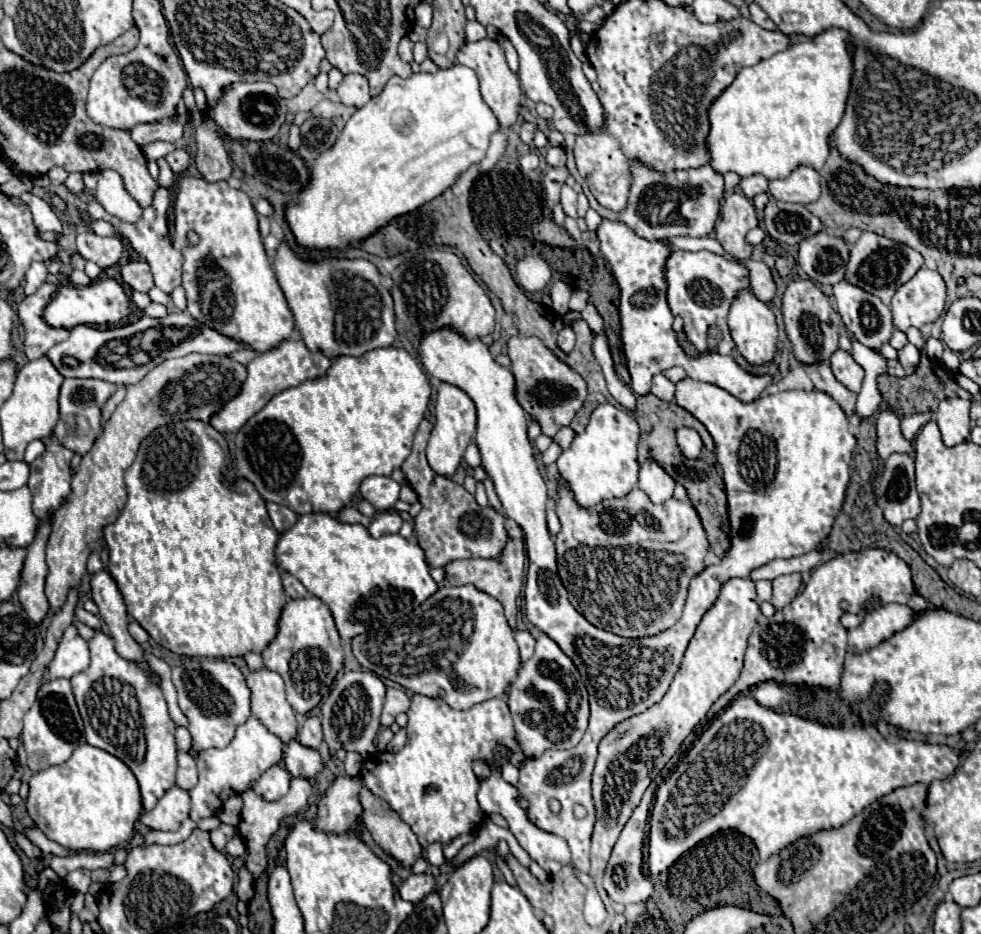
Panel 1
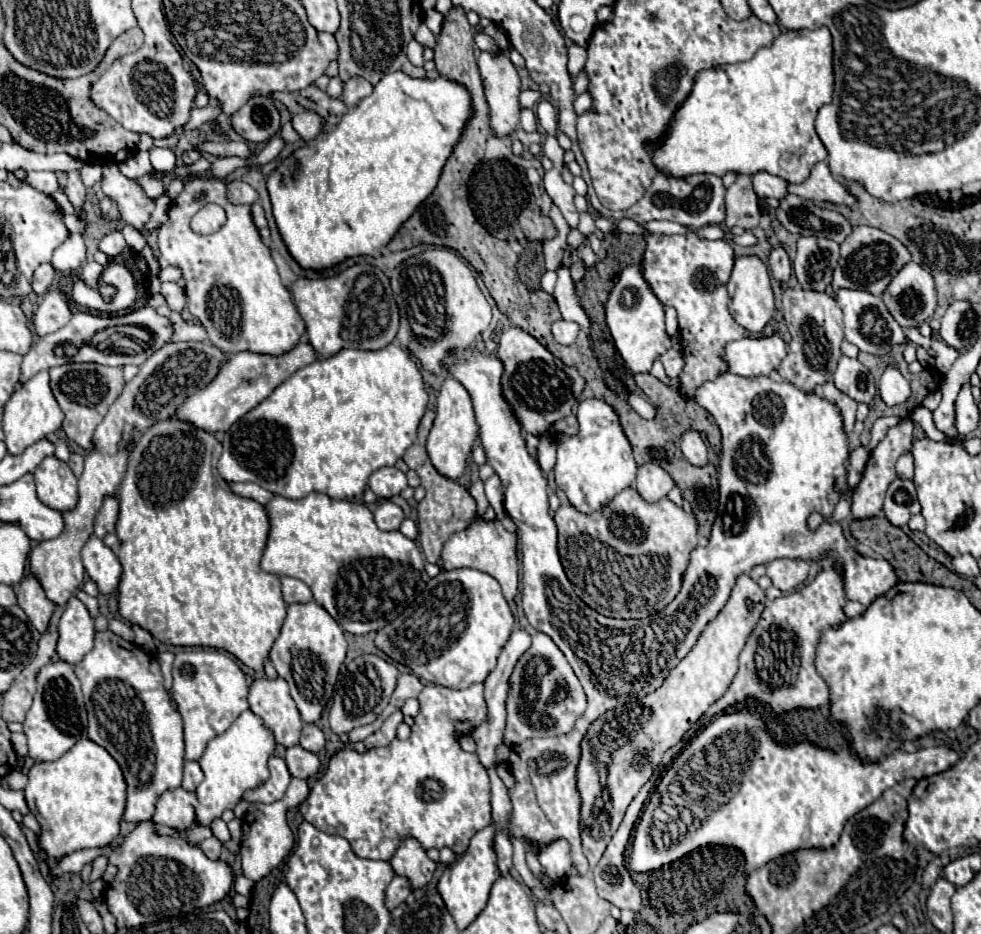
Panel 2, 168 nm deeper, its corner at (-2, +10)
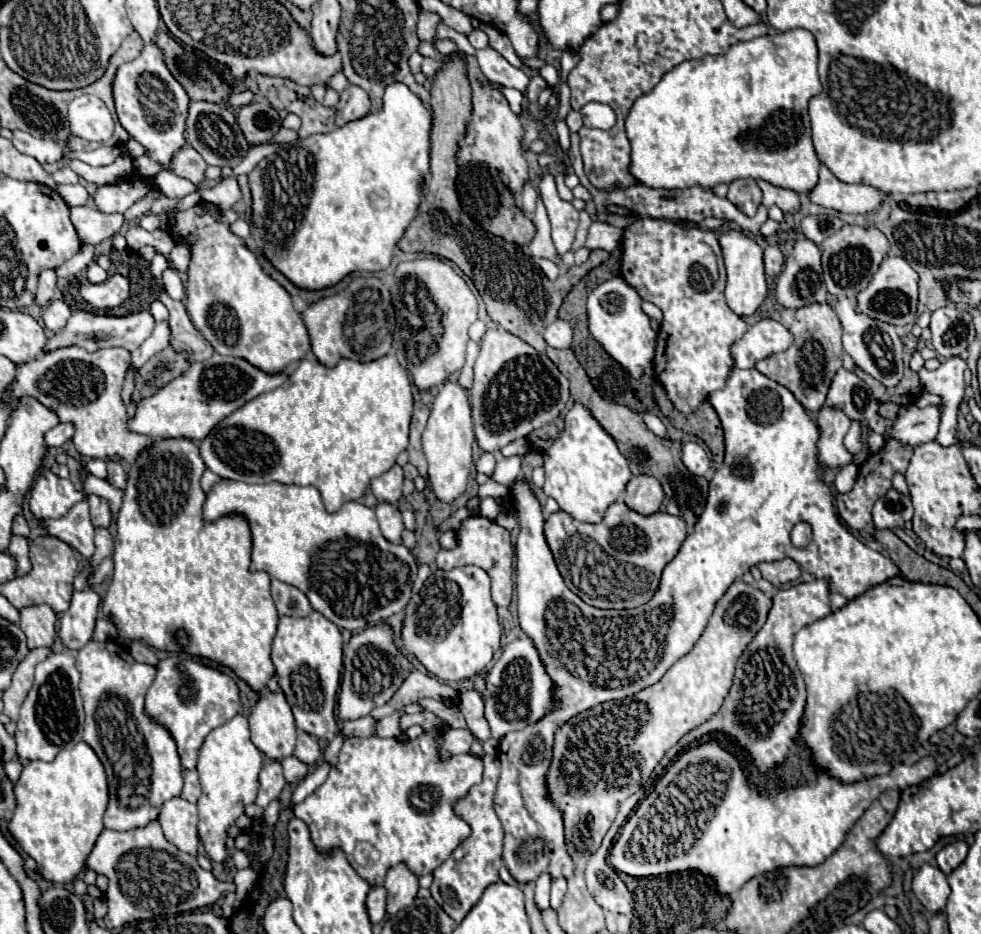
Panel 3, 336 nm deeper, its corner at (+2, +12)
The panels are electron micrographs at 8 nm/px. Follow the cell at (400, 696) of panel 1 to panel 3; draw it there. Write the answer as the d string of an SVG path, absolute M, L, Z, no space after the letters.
M412 670L410 676L406 678L406 682L402 682L402 686L398 688L398 694L394 694L394 698L390 698L390 702L386 702L384 706L374 708L370 712L370 716L374 720L380 720L380 718L392 714L394 710L402 710L404 706L416 702L418 698L434 698L434 700L442 700L442 702L452 702L452 700L456 700L456 696L458 696L458 692L452 686L438 682L436 678L432 678L428 674Z

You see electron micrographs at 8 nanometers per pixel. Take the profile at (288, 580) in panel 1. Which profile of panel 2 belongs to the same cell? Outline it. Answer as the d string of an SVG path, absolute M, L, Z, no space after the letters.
M288 576L280 578L280 582L282 582L282 596L286 604L306 604L312 600L312 592L304 582Z

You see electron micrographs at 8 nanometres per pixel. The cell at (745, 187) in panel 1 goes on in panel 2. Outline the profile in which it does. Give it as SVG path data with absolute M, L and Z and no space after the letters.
M758 172L752 176L754 182L754 190L760 198L776 198L782 200L788 196L788 182L778 178L778 176L770 176L768 172Z

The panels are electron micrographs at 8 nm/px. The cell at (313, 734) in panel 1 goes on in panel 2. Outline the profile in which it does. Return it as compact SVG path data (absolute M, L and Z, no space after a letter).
M304 724L302 736L300 736L300 746L308 752L318 754L324 748L324 734L316 724Z

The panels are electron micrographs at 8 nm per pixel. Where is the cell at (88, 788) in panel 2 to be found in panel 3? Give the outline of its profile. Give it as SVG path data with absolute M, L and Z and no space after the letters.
M78 742L70 750L62 750L52 762L28 762L22 770L20 780L14 784L14 794L18 804L14 818L10 820L12 836L18 840L22 850L32 856L38 866L42 866L42 878L60 884L72 882L84 868L86 858L94 848L94 842L98 840L98 834L102 834L104 830L102 816L108 802L108 782L100 758L94 754L94 750L90 750L90 746L86 746L86 742Z

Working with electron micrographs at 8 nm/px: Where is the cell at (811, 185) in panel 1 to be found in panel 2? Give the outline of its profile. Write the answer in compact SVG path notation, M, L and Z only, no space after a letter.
M818 162L812 168L812 174L806 182L790 184L788 192L814 202L832 202L832 204L846 204L846 206L858 204L856 196L852 196L850 190L830 174L826 162Z

